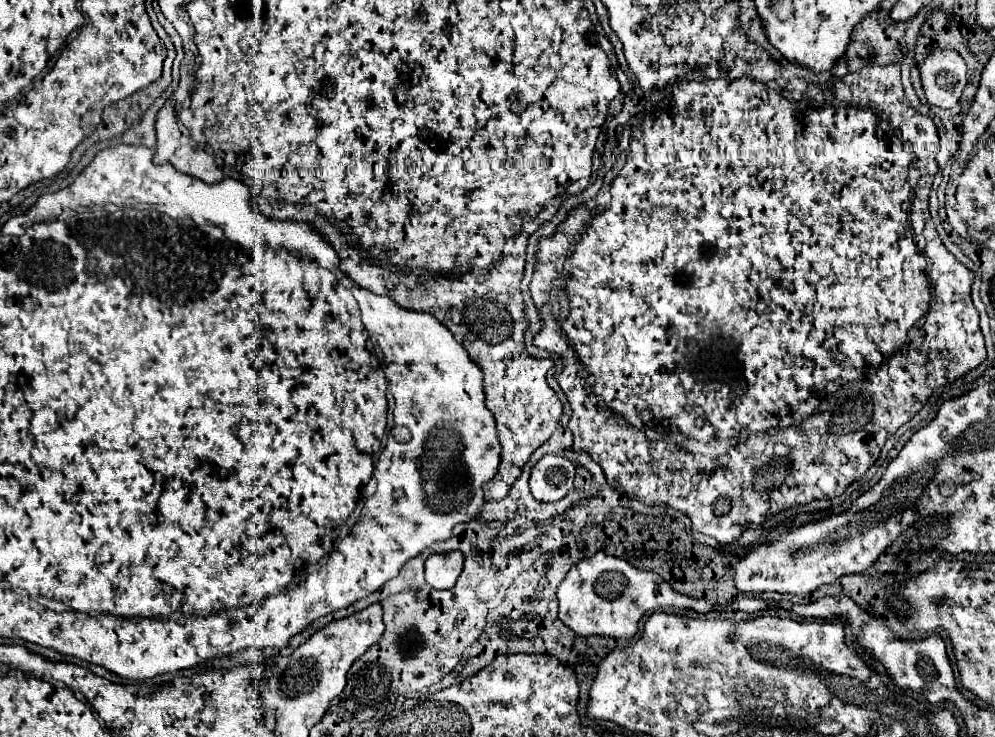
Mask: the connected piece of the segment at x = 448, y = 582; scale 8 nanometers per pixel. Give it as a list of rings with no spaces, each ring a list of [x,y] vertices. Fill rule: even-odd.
[[[439,552],[431,554],[425,562],[425,578],[435,590],[453,588],[463,570],[461,552]]]

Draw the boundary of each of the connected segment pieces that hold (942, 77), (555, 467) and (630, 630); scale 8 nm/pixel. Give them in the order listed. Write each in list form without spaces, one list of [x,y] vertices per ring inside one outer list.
[[[933,50],[921,64],[921,82],[929,104],[953,108],[967,84],[965,60],[955,50]]]
[[[547,454],[531,468],[531,494],[539,502],[557,502],[573,486],[575,464],[563,456]]]
[[[599,550],[591,558],[575,564],[557,590],[559,598],[559,618],[565,626],[569,626],[579,636],[609,636],[609,638],[633,638],[637,632],[637,622],[657,610],[665,610],[671,606],[679,610],[691,610],[695,614],[706,614],[712,609],[726,611],[743,611],[754,613],[763,610],[764,601],[756,598],[743,598],[731,604],[713,604],[705,600],[695,600],[673,590],[665,580],[655,572],[639,572],[623,558],[615,558]]]

